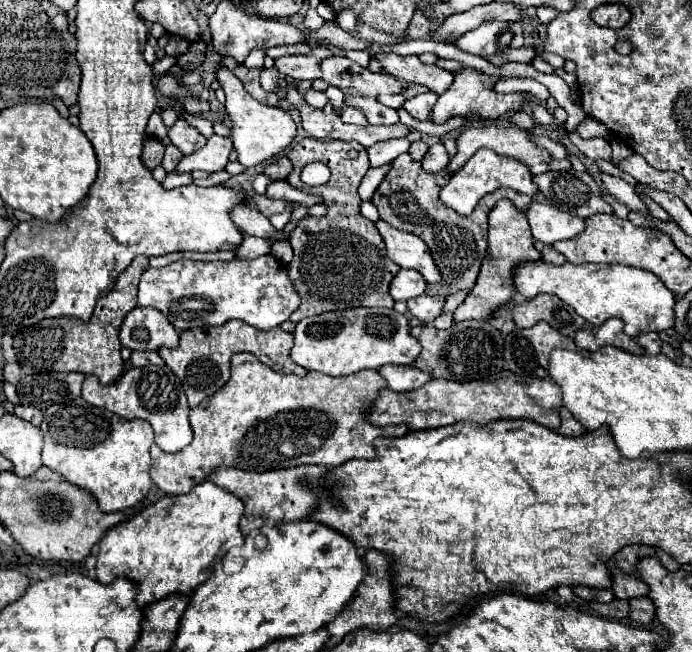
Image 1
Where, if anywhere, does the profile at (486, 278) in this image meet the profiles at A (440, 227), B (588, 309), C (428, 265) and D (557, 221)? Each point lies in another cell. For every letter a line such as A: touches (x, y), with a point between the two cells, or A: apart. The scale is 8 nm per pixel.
A: touches (486, 232)
B: touches (515, 267)
C: apart
D: touches (529, 226)

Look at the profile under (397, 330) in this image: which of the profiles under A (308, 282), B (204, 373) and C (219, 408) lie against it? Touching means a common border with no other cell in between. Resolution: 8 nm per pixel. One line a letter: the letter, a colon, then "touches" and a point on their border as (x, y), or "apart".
A: touches (344, 309)
B: touches (291, 356)
C: touches (343, 375)

